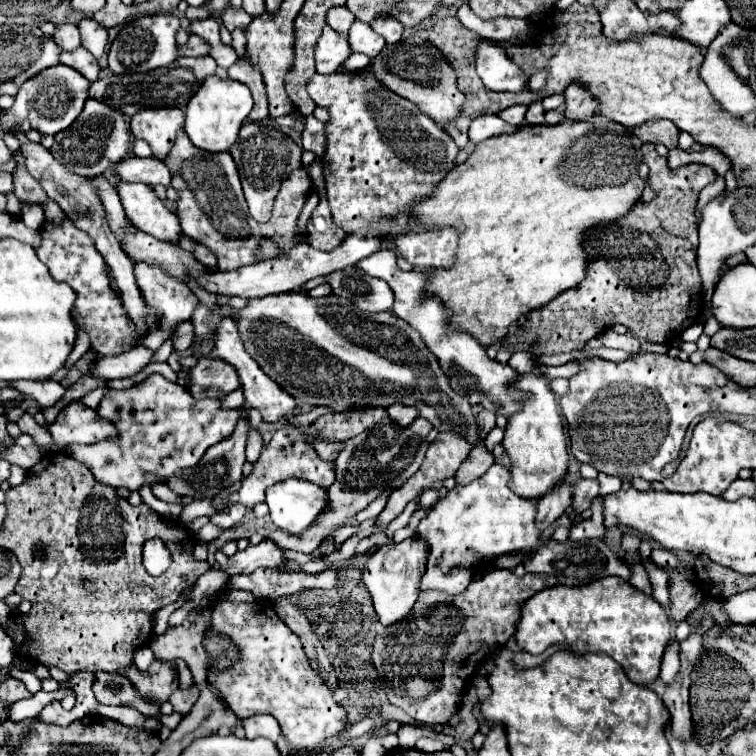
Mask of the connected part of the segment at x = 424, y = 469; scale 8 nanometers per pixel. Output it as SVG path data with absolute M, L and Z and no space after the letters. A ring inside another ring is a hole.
M440 432L438 438L436 438L436 442L430 444L430 448L428 448L428 452L426 452L426 458L424 458L424 462L422 462L422 466L420 466L420 470L418 470L412 478L408 478L408 482L404 482L400 488L396 488L396 490L390 494L390 498L388 498L388 502L386 502L386 506L384 506L384 510L378 514L378 518L376 518L376 522L374 522L374 528L380 530L380 532L384 532L384 530L388 528L388 524L390 524L396 516L402 514L402 510L406 508L406 504L408 504L410 500L414 500L424 488L430 488L434 482L444 482L446 478L452 478L452 476L456 474L460 462L466 458L468 452L470 452L470 444L468 444L462 436L452 434L452 432Z

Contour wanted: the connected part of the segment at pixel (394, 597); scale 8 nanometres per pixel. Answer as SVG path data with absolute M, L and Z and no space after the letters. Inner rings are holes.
M412 536L400 544L386 544L368 558L362 578L374 600L378 620L384 626L394 626L400 620L410 616L414 602L420 594L420 580L426 570L428 550L430 550L430 546L428 546L428 542L424 542L424 538Z

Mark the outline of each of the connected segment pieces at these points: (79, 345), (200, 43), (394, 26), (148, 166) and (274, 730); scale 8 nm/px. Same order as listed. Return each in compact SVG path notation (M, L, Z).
M78 328L77 339L76 339L76 348L72 350L72 354L68 356L68 362L66 362L66 368L70 368L72 364L76 364L86 352L90 350L90 339L87 333L82 329Z
M192 34L186 48L180 48L178 52L180 52L180 56L196 56L196 58L198 56L208 56L210 54L210 44L206 40L202 40L200 36Z
M380 18L372 22L372 30L386 38L386 46L394 46L402 38L402 24L396 22L396 18Z
M130 156L116 166L116 174L120 176L120 180L142 182L142 184L148 184L148 186L162 184L162 186L168 187L172 178L168 166L154 156L152 158Z
M260 714L260 716L250 716L246 720L242 720L242 726L246 730L246 738L268 738L272 742L276 742L280 738L280 726L276 722L274 716L268 714Z

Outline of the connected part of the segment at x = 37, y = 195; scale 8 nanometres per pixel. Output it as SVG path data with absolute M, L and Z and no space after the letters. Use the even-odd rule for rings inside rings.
M16 150L14 152L14 160L16 160L16 170L14 170L14 194L20 202L28 202L28 204L44 204L48 200L48 194L44 192L44 188L36 182L36 178L32 178L32 174L28 174L26 166L24 166L24 156Z

